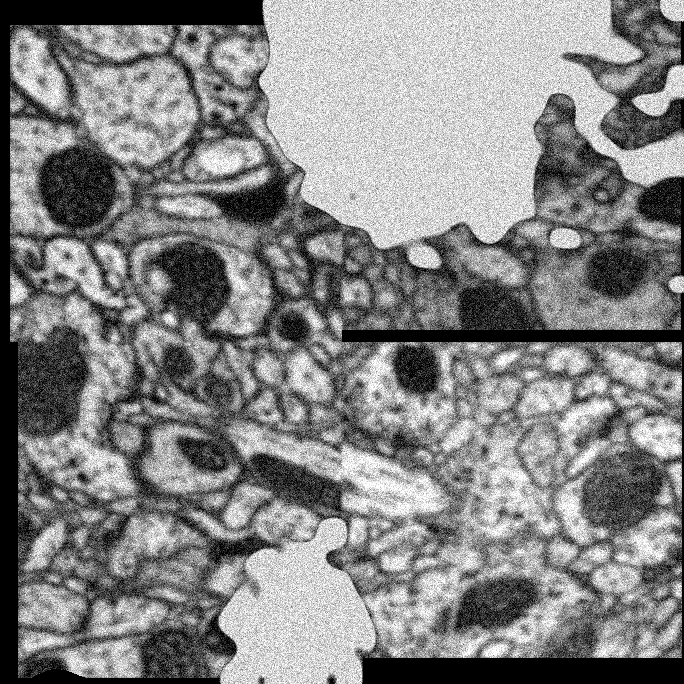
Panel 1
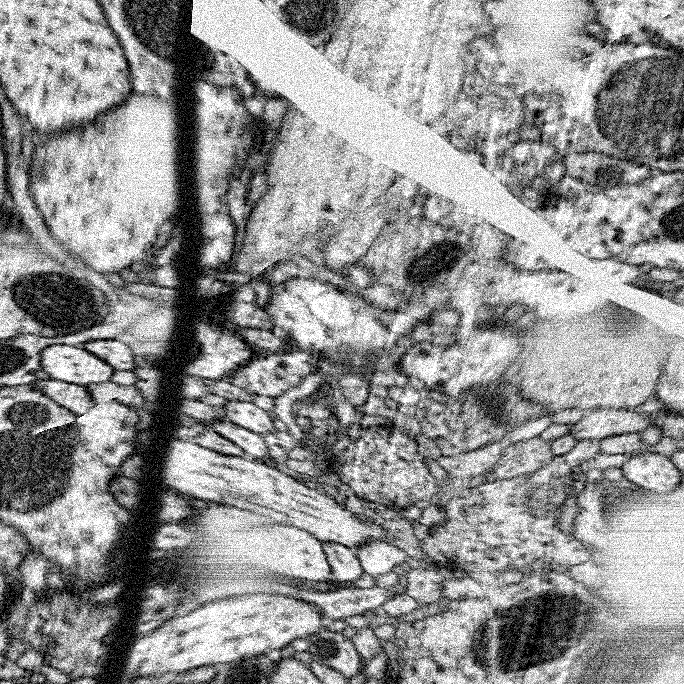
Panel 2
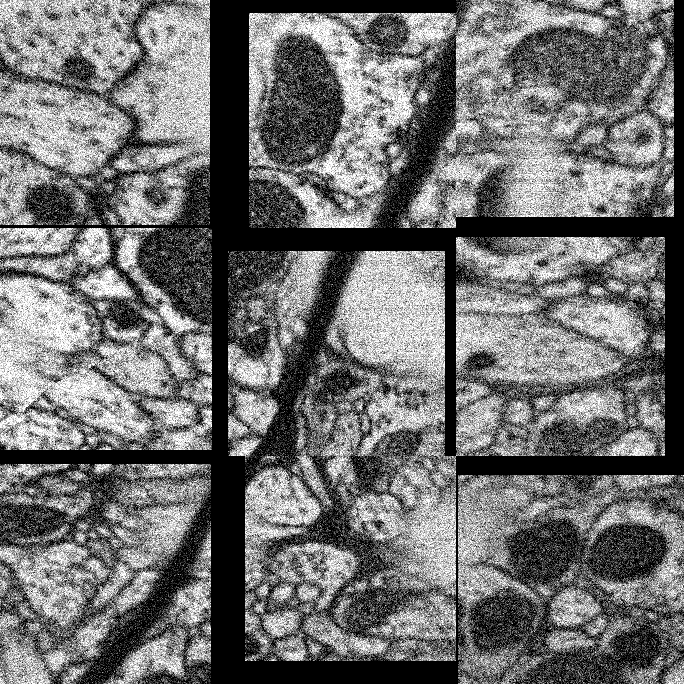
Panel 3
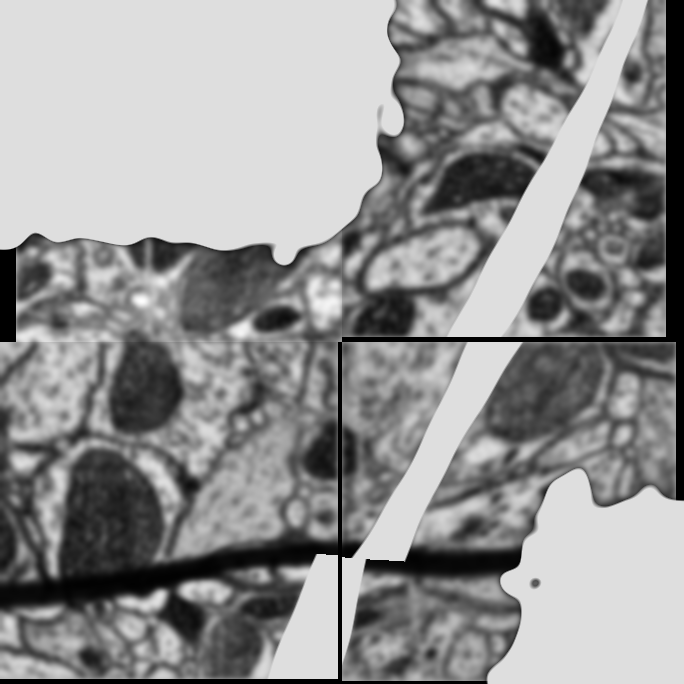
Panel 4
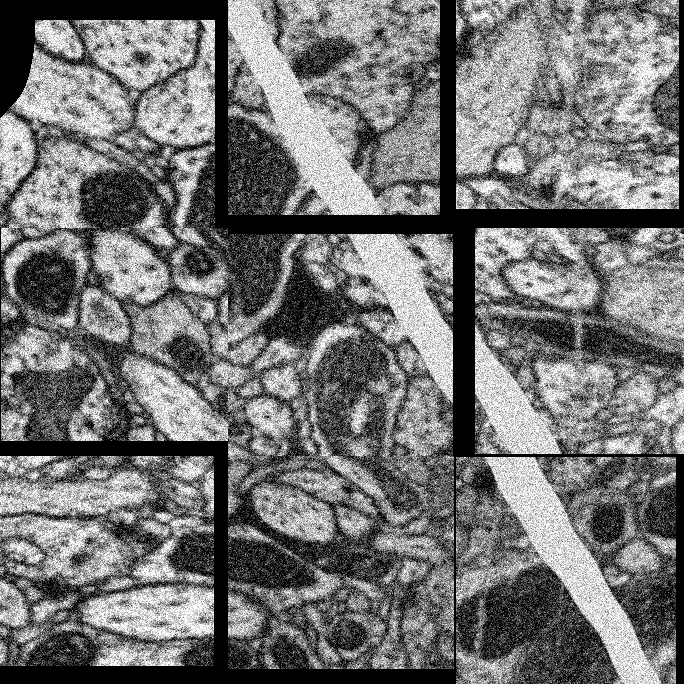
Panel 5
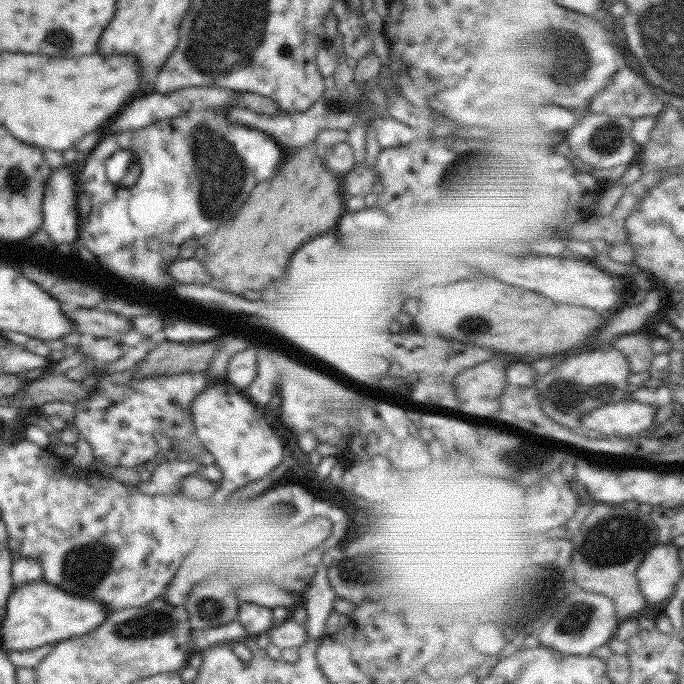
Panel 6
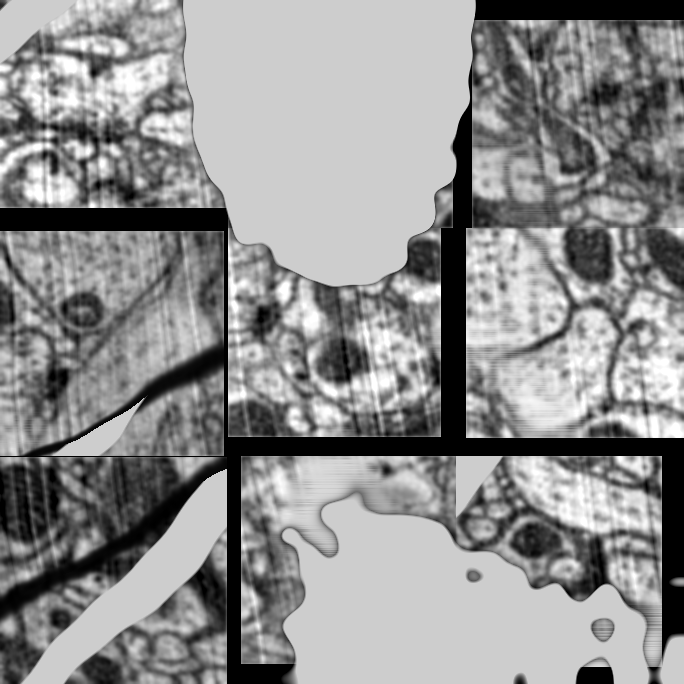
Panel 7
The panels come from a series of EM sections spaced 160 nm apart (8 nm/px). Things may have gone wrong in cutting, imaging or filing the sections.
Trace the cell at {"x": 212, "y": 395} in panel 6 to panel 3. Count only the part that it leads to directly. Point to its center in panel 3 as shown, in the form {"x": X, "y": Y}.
{"x": 277, "y": 498}

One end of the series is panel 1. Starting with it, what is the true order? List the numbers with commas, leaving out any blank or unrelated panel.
1, 2, 7, 5, 4, 3, 6

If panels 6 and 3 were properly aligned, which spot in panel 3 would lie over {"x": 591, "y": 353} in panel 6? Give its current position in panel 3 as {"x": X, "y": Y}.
{"x": 598, "y": 382}

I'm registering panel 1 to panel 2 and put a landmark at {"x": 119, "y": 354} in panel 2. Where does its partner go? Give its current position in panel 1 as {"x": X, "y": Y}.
{"x": 114, "y": 250}

